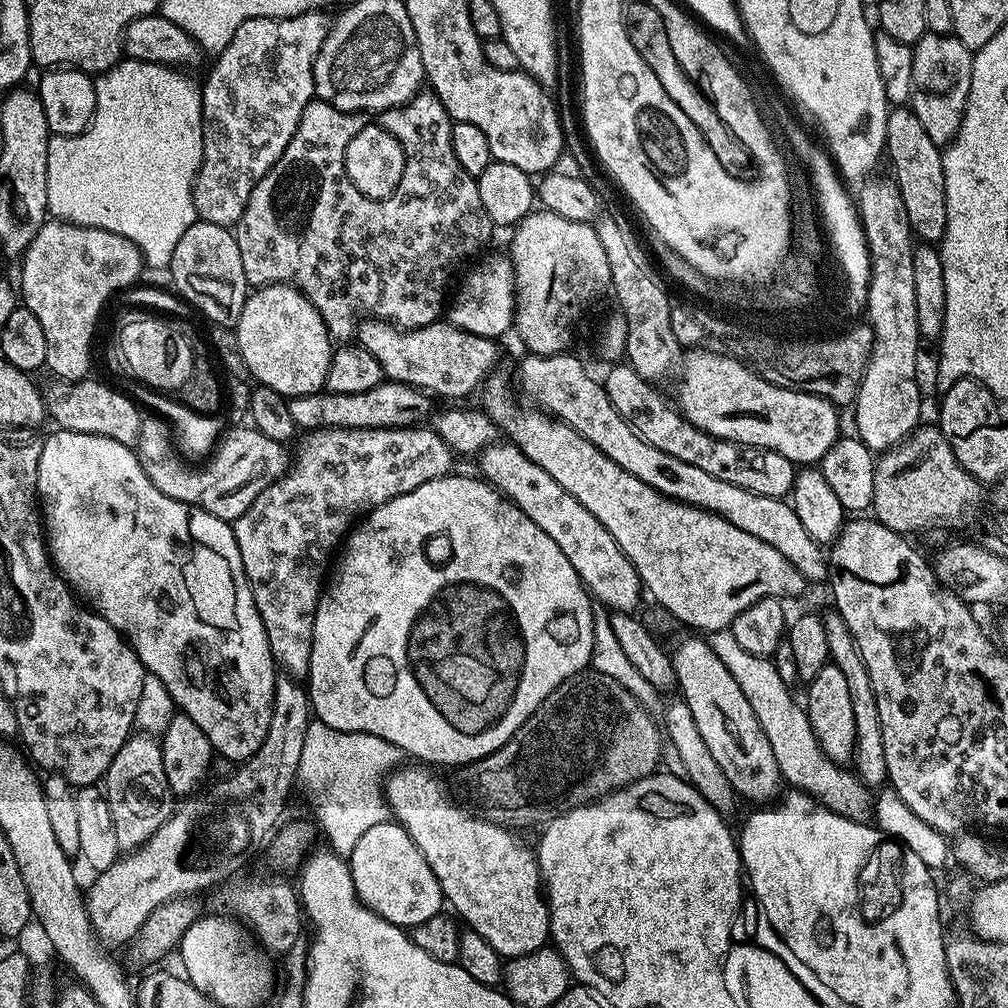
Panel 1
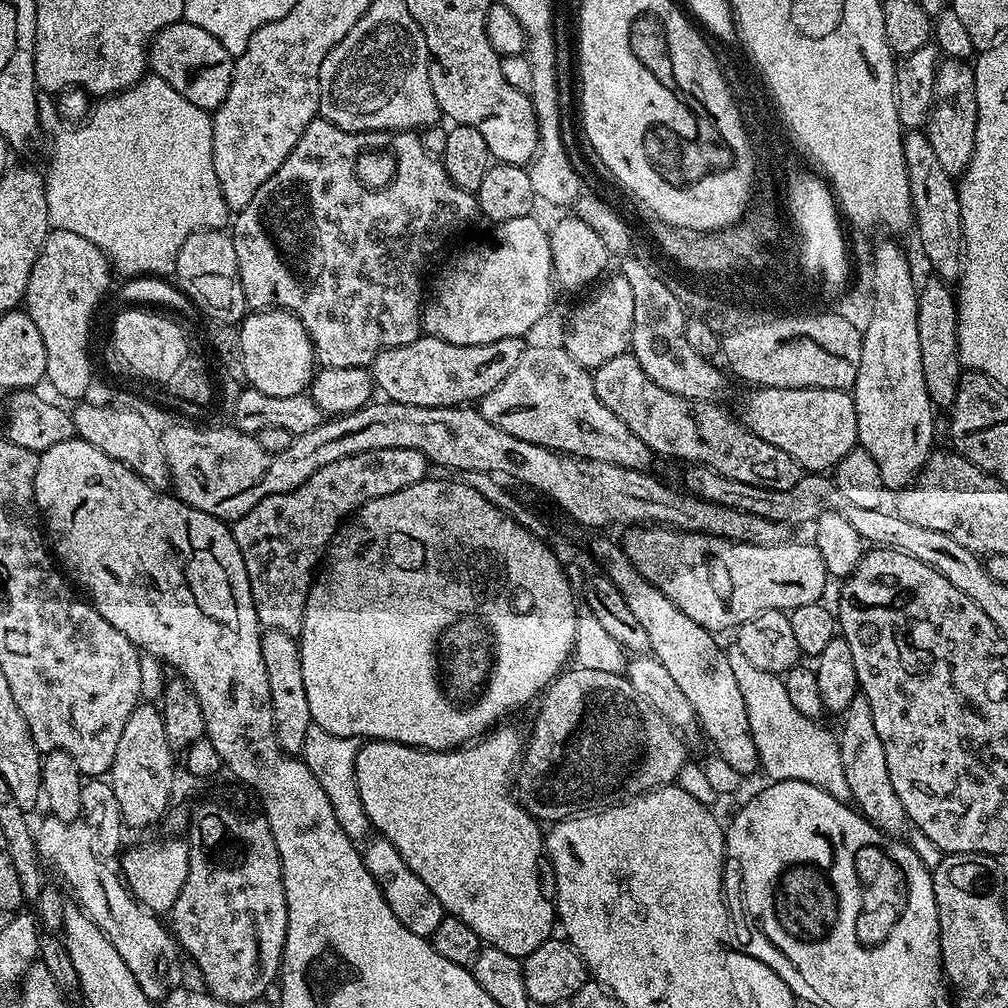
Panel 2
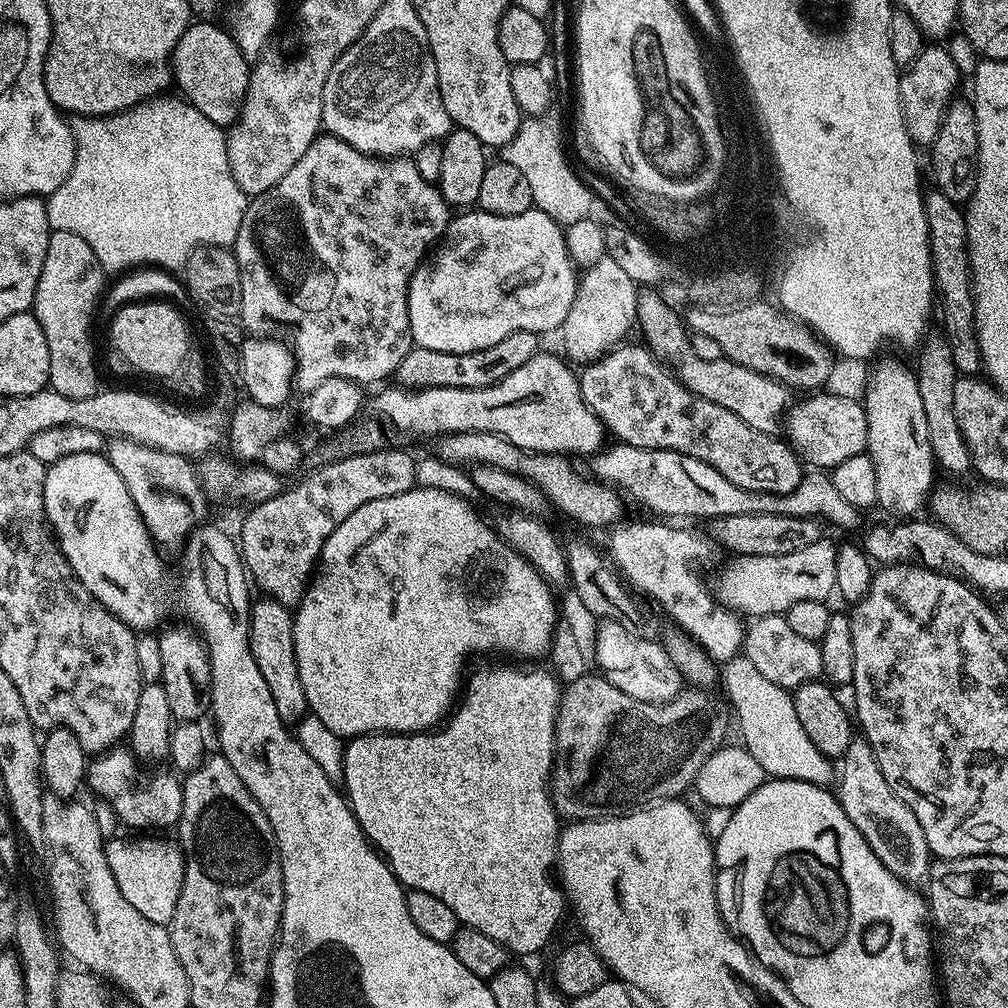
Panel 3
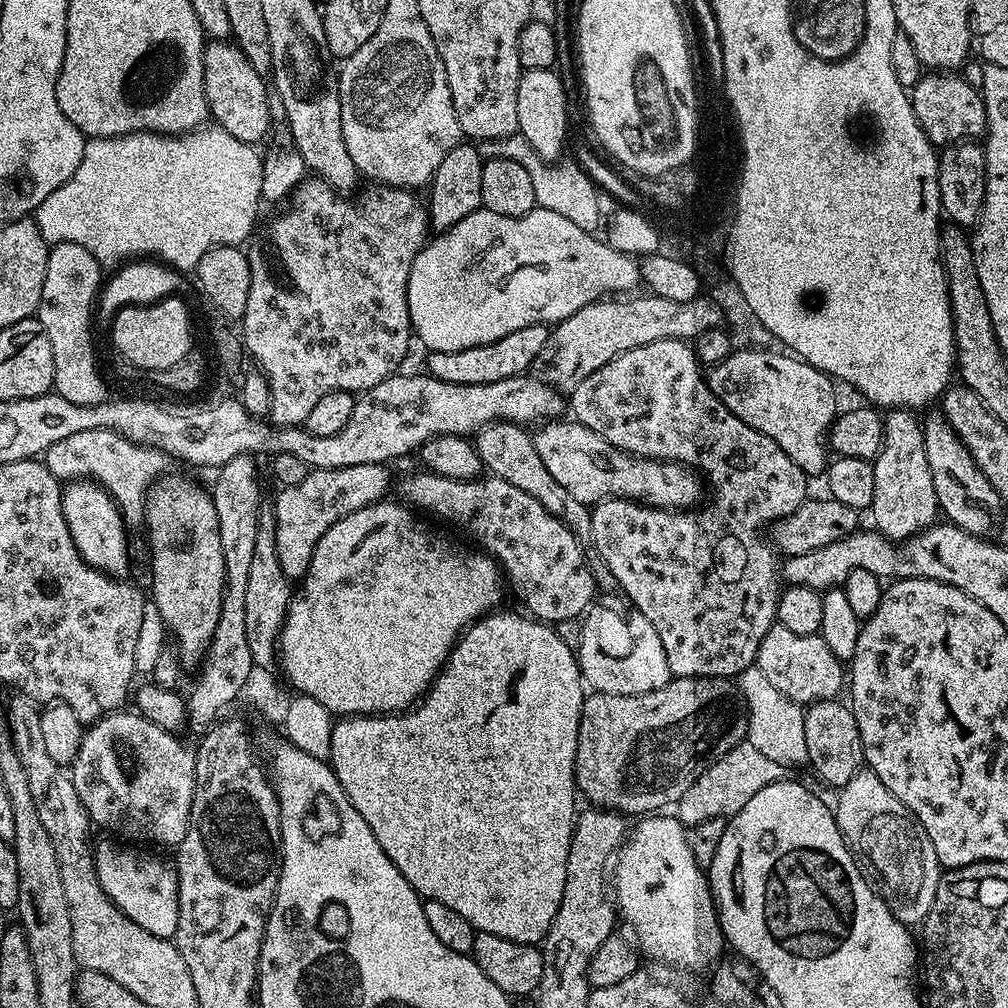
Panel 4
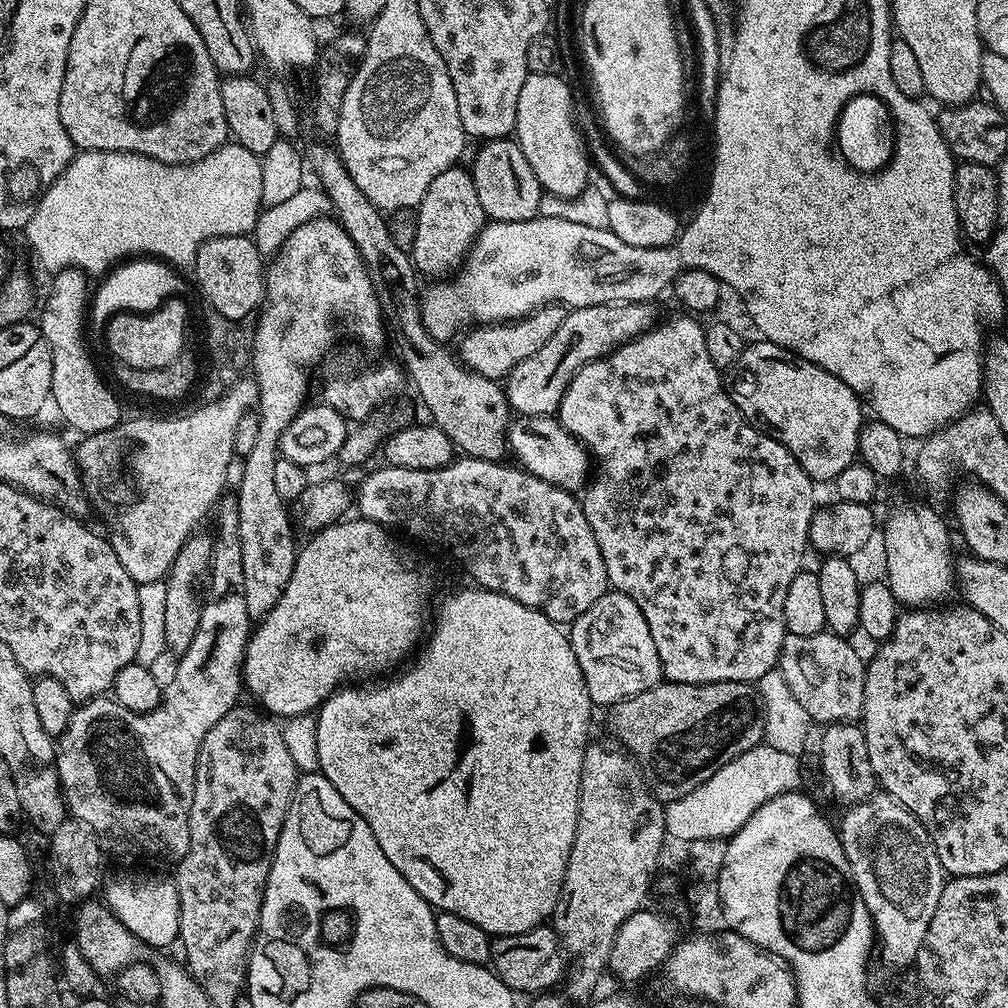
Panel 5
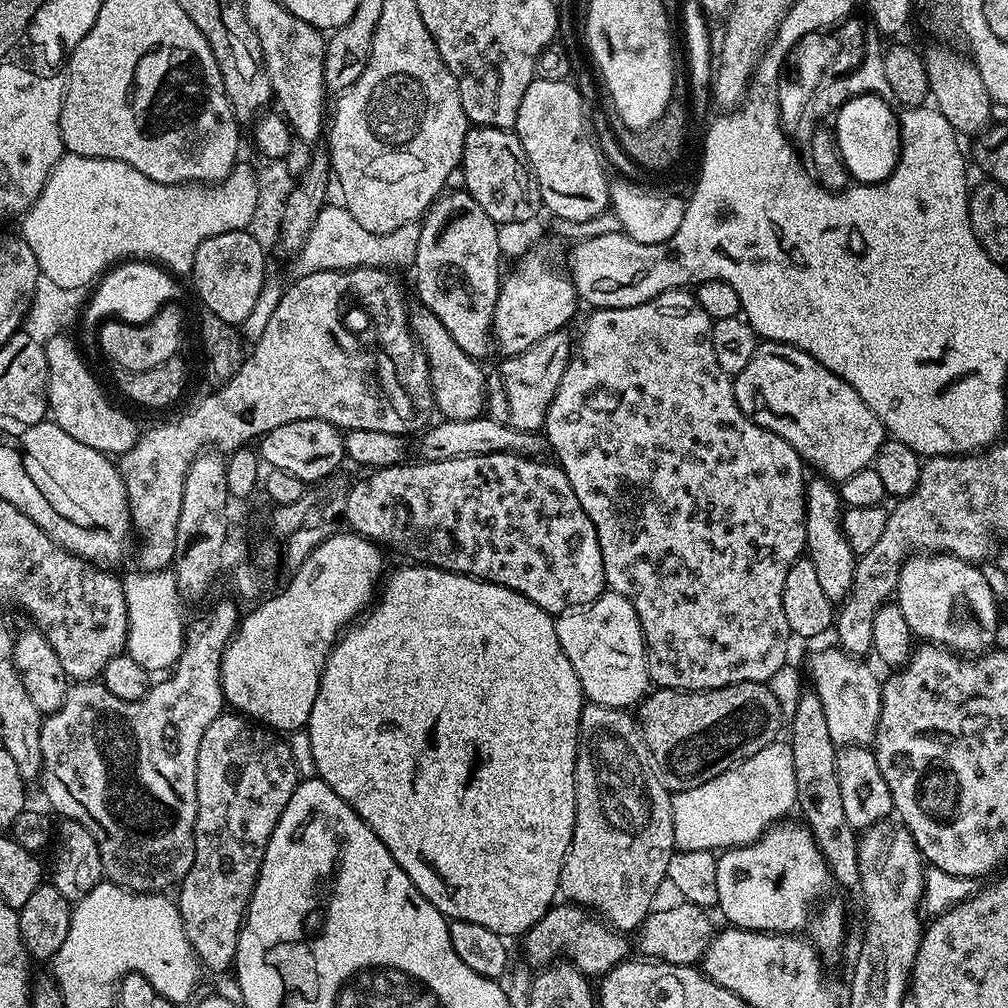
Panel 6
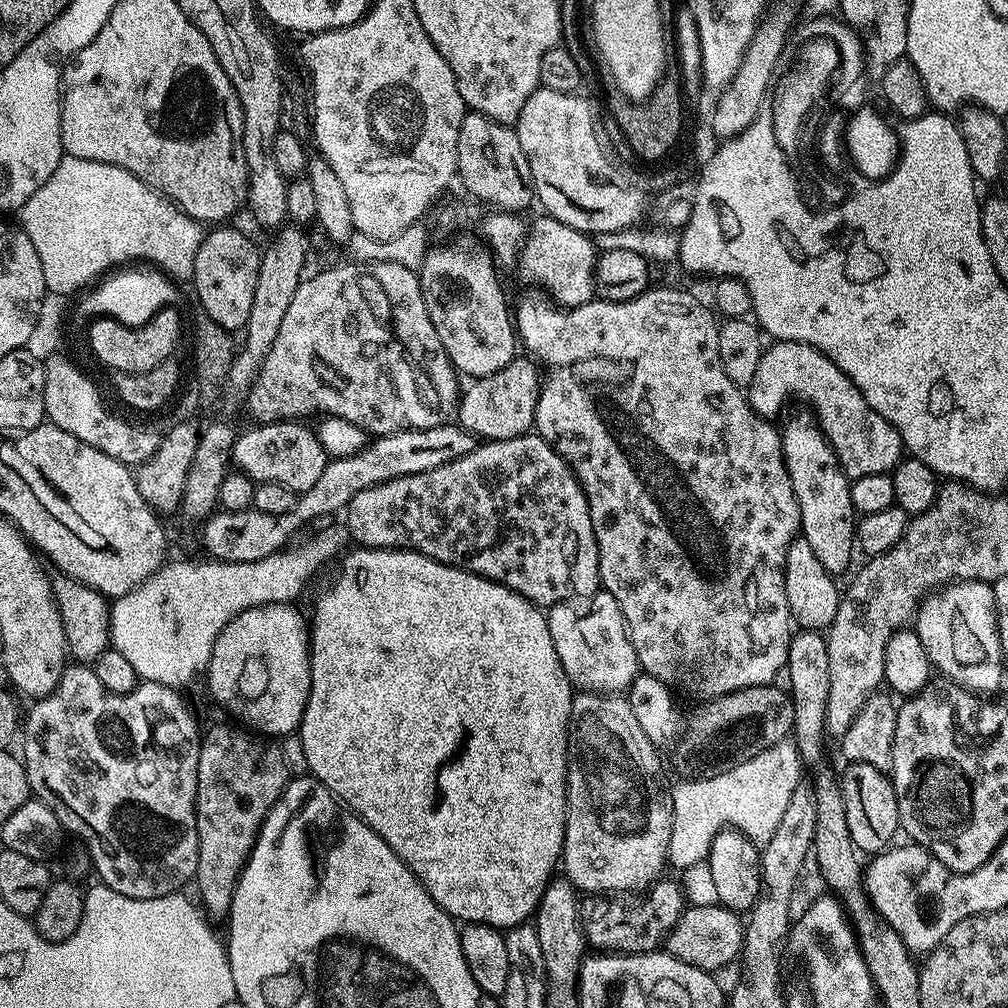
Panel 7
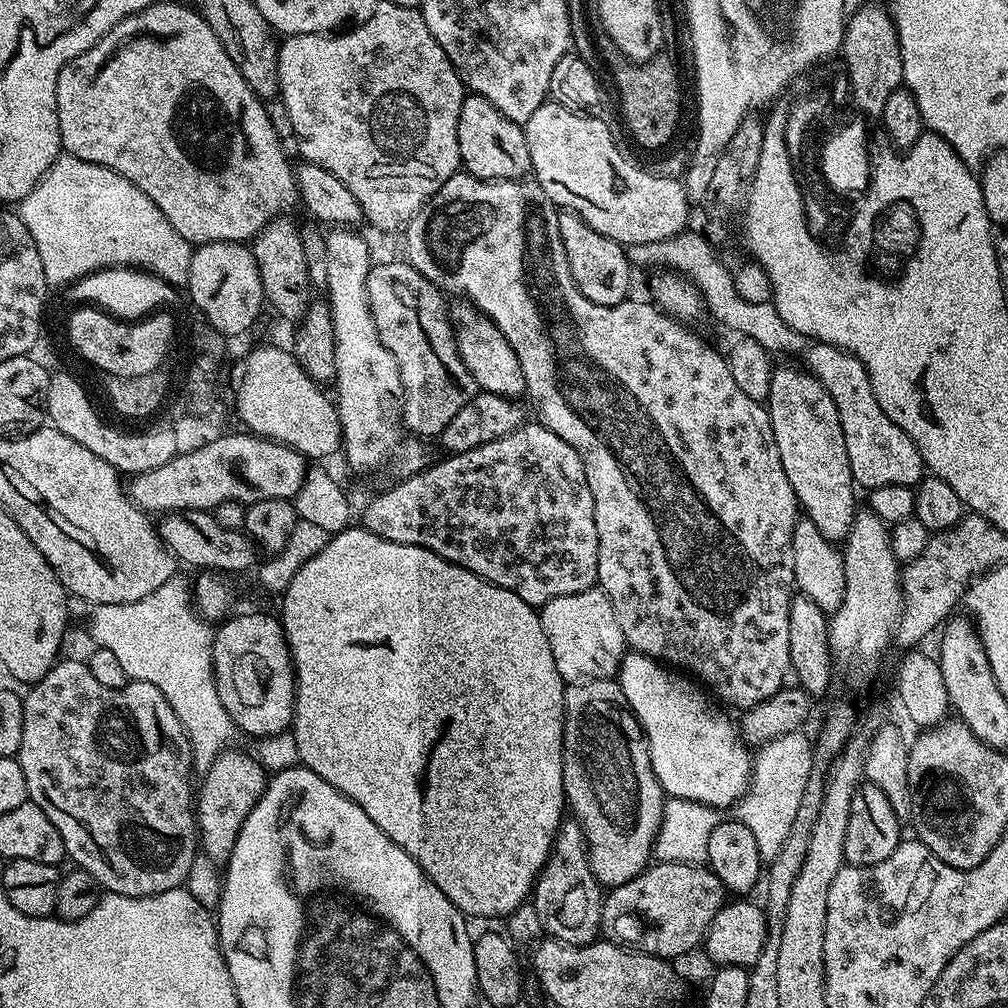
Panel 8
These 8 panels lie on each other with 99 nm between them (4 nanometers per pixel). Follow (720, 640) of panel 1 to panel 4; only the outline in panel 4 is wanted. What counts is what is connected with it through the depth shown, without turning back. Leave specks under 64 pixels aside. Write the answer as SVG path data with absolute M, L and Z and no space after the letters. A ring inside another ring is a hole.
M755 666L747 668L738 677L740 693L744 696L744 701L748 704L748 738L747 743L753 744L766 758L778 762L786 770L792 770L795 764L808 764L808 751L806 750L806 726L804 725L804 708L796 704L782 690L777 690L770 681L766 679L766 674Z

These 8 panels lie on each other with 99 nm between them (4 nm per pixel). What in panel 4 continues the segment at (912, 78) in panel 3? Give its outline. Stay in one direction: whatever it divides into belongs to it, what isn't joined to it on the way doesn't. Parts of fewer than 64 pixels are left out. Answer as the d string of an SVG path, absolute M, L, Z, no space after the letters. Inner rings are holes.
M928 70L910 90L914 114L933 146L947 146L980 138L988 131L986 106L981 90L975 89L960 74L948 70Z

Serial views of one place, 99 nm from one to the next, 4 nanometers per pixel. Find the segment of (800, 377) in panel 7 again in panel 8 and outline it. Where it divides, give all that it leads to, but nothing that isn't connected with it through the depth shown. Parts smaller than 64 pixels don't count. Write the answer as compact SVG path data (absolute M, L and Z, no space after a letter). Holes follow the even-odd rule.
M813 343L807 349L807 356L807 371L816 376L822 386L826 386L830 398L834 398L838 406L842 434L846 438L846 454L850 454L853 481L864 490L891 484L919 484L926 475L922 454L918 454L914 442L903 430L894 426L894 422L886 418L882 406L878 406L866 366L862 366L854 354L833 344Z

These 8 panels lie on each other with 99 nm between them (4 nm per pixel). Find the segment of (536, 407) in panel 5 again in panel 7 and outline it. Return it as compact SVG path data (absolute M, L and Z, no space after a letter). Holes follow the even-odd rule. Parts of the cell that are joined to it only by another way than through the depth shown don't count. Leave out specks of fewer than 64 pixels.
M515 358L505 369L488 377L473 379L463 389L454 413L460 427L481 441L509 440L527 436L536 423L536 407L540 397L542 372L535 363Z

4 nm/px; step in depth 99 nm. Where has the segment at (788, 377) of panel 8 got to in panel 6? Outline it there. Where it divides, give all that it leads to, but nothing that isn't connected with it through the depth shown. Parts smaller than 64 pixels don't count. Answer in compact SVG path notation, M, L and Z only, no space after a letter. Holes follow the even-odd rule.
M823 478L809 479L804 489L806 514L806 559L814 562L814 571L818 574L818 583L833 605L843 604L850 594L854 582L854 570L858 557L848 544L848 537L842 527L842 501L837 485Z

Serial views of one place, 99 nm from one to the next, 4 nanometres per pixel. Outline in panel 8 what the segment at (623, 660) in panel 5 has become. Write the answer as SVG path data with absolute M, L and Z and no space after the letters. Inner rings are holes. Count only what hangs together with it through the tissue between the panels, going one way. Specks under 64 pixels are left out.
M599 587L548 600L539 609L539 614L546 642L550 642L550 654L554 654L554 666L558 666L558 674L562 674L565 682L581 678L607 680L619 673L626 651L624 635L618 626L614 606Z

